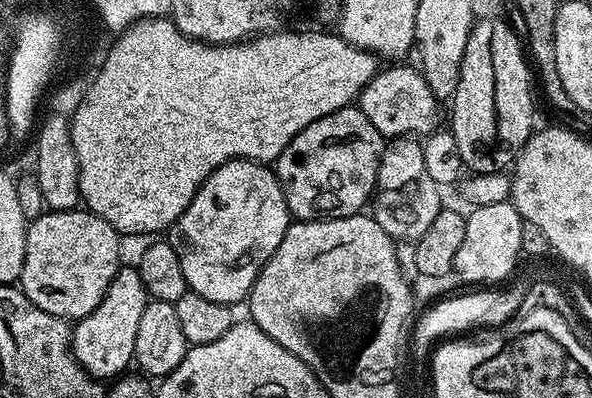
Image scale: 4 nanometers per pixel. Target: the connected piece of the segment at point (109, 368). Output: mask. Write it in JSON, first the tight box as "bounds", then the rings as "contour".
{"bounds":[70,266,148,380],"contour":[[[119,266],[112,285],[108,285],[104,301],[100,301],[92,313],[77,320],[70,333],[70,348],[74,350],[76,361],[94,379],[113,380],[129,368],[126,366],[134,363],[136,329],[140,325],[140,313],[144,313],[148,296],[137,266],[126,266]]]}

